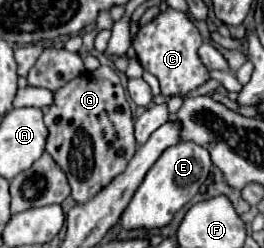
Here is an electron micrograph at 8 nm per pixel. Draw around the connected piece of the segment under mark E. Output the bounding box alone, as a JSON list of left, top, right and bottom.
[121,143,211,229]

